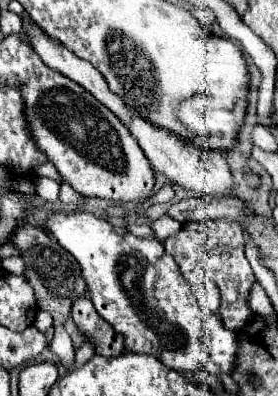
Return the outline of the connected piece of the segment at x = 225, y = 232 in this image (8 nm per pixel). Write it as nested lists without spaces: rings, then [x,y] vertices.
[[[203,220],[203,222],[185,222],[179,234],[169,236],[165,242],[165,254],[173,256],[179,264],[187,282],[197,284],[205,280],[213,280],[221,292],[219,314],[223,326],[231,332],[243,332],[257,318],[257,314],[249,308],[249,294],[253,284],[257,282],[249,260],[245,256],[245,242],[239,224],[231,224],[227,220]]]

